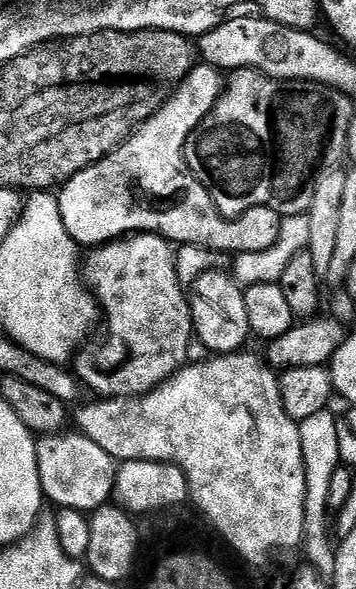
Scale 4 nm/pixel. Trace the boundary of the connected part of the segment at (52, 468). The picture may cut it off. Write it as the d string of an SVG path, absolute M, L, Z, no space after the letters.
M79 432L49 433L37 441L37 464L43 495L57 507L94 511L115 493L117 463L91 439Z

